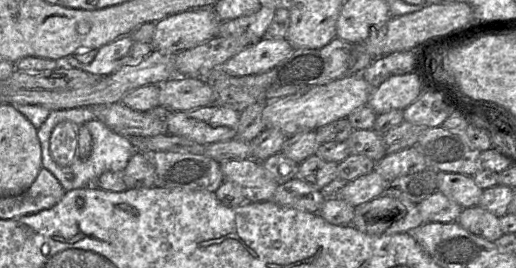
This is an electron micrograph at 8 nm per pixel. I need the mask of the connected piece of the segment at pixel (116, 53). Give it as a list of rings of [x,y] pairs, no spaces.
[[[124,36],[100,47],[89,64],[79,62],[74,56],[67,58],[63,64],[91,74],[107,76],[124,66],[139,63],[152,51],[151,43],[135,41],[130,36]]]

